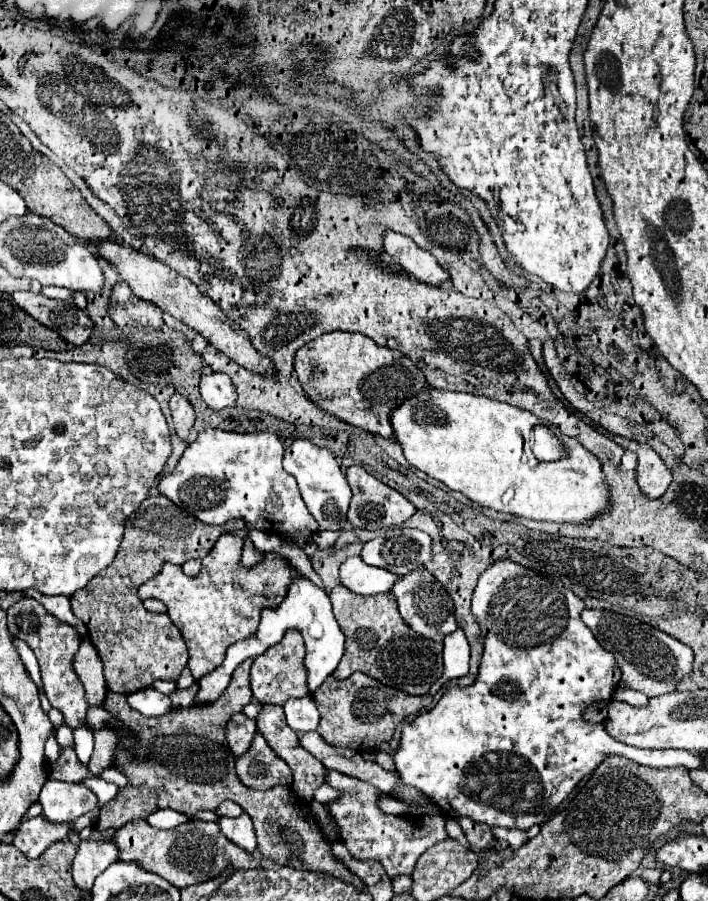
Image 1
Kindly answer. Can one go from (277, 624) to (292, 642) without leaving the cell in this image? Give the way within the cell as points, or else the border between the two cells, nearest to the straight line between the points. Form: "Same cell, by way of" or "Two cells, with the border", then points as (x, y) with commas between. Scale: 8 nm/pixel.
Two cells, with the border (253, 659), (263, 654), (270, 646), (278, 644), (289, 629), (298, 630), (302, 635), (305, 646), (304, 664), (307, 672), (309, 693)

